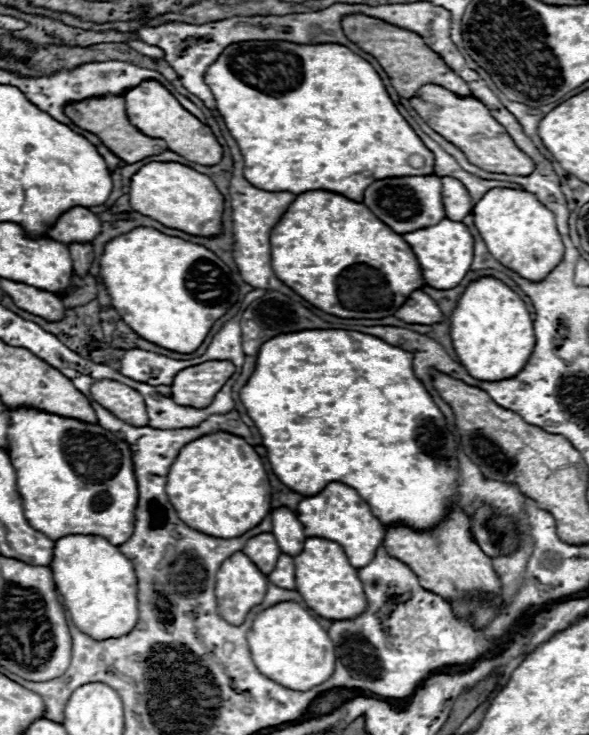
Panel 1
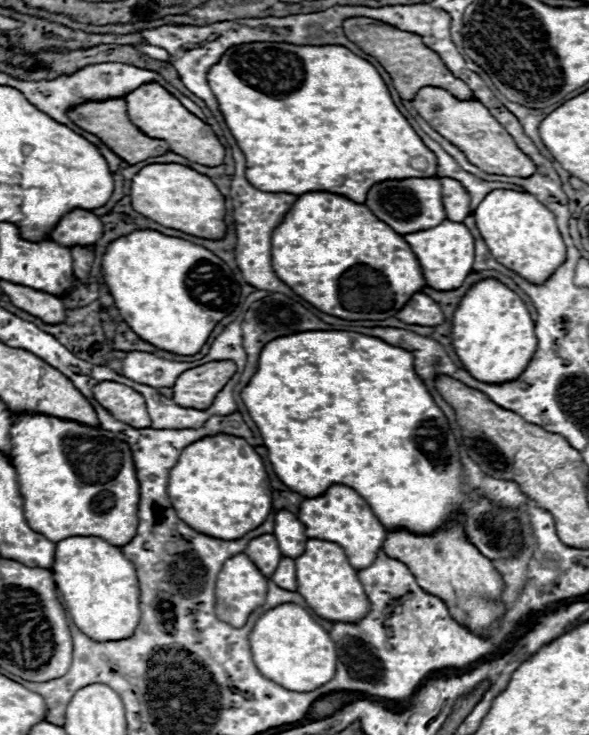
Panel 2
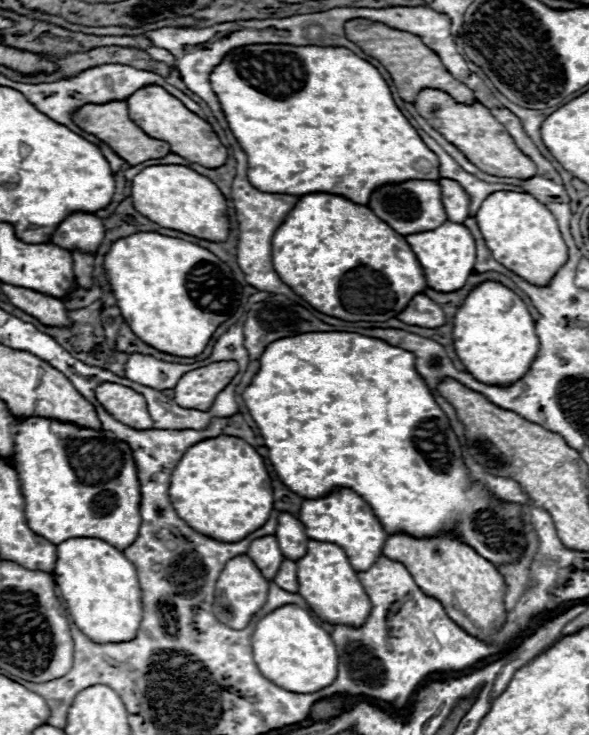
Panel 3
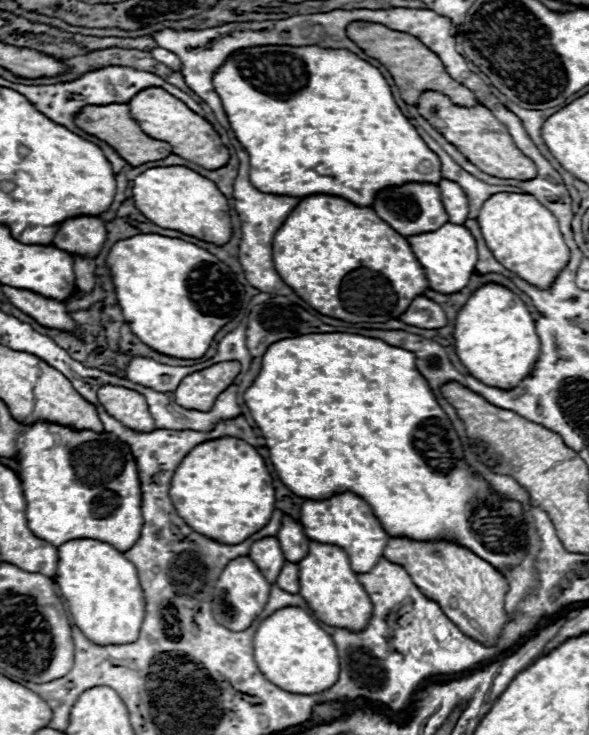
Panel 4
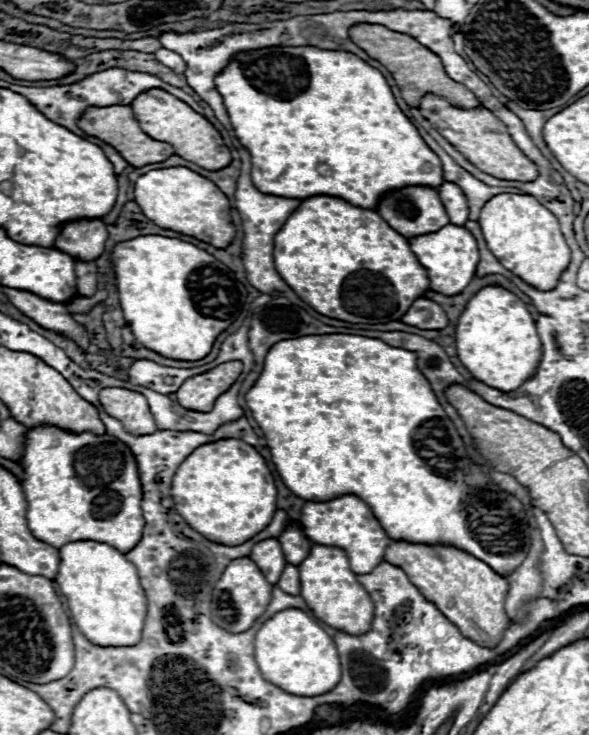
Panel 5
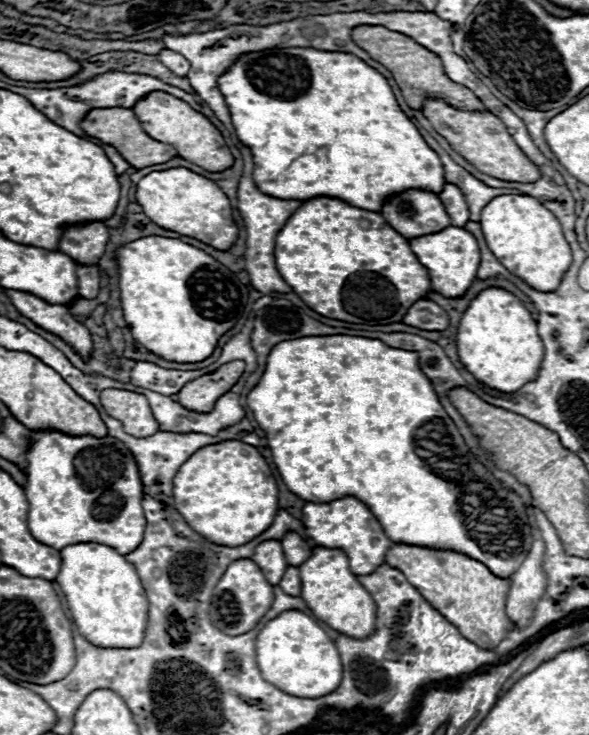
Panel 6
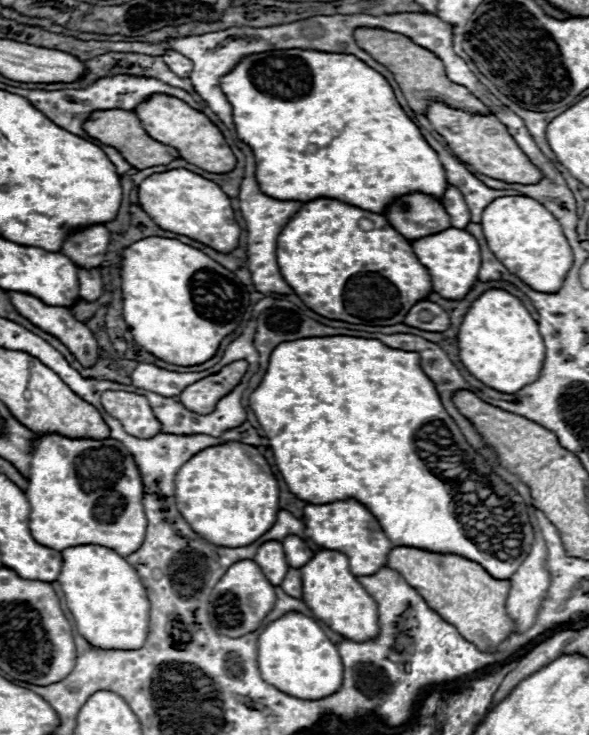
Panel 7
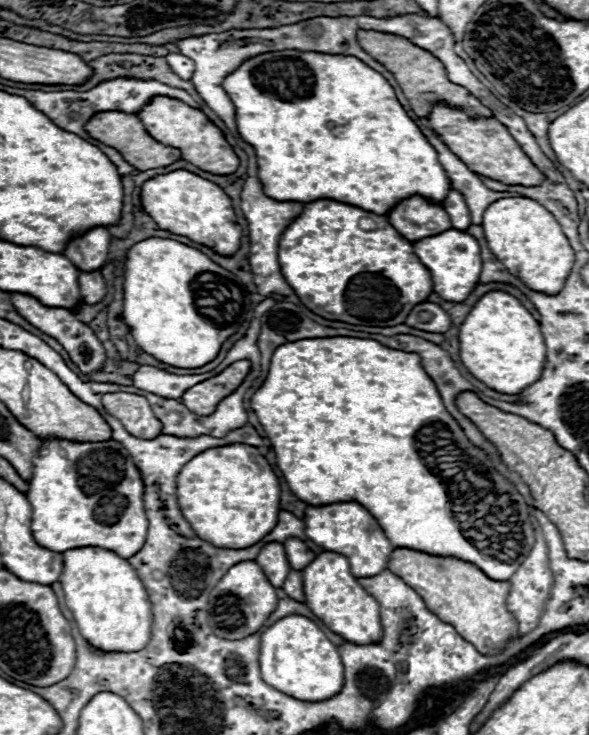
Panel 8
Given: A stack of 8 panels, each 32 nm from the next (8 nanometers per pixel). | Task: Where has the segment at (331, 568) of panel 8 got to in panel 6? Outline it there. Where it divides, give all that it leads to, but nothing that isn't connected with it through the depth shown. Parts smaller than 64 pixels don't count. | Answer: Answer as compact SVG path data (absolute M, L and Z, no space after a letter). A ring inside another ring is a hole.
M314 548L308 562L300 566L302 578L302 600L308 604L312 614L326 622L332 630L346 634L350 638L366 638L374 632L376 624L376 604L364 586L350 572L348 558L342 550L334 548Z

